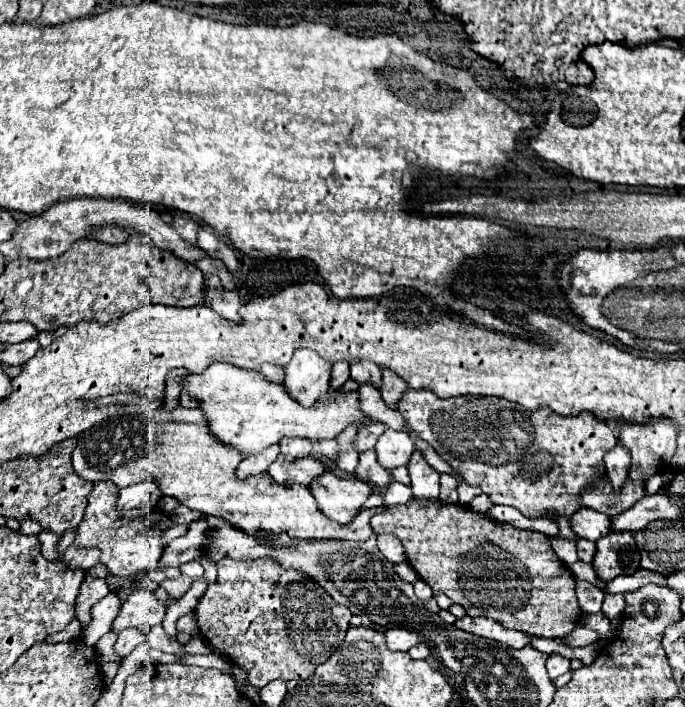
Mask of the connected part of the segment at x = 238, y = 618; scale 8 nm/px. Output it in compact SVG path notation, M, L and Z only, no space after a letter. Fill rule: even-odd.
M222 558L218 564L218 578L208 586L200 598L194 614L200 636L210 648L226 662L242 666L248 674L248 682L256 688L264 688L272 680L308 680L314 676L318 664L326 662L336 648L344 642L352 612L346 606L336 604L326 590L322 590L310 576L296 570L282 570L272 560L232 560Z

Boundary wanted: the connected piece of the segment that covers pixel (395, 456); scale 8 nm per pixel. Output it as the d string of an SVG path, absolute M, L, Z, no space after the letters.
M386 428L376 442L378 462L388 470L406 466L410 462L412 452L414 452L414 440L406 432L396 432L392 428Z

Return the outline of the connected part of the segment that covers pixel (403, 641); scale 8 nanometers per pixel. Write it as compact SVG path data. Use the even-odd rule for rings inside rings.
M388 628L386 630L386 644L390 650L406 652L420 642L422 642L422 636L418 632L412 632L406 628Z

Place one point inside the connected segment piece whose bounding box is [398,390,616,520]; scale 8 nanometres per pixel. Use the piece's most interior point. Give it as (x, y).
(543, 472)

